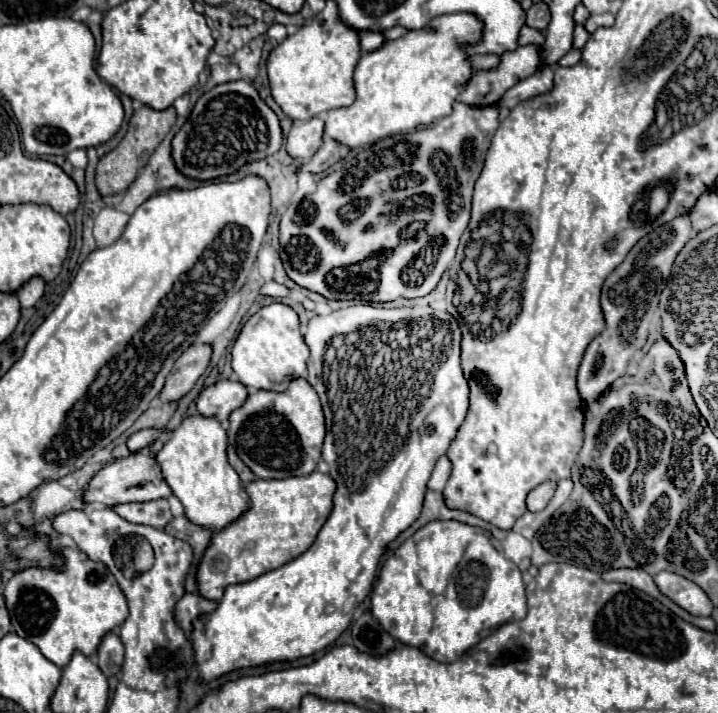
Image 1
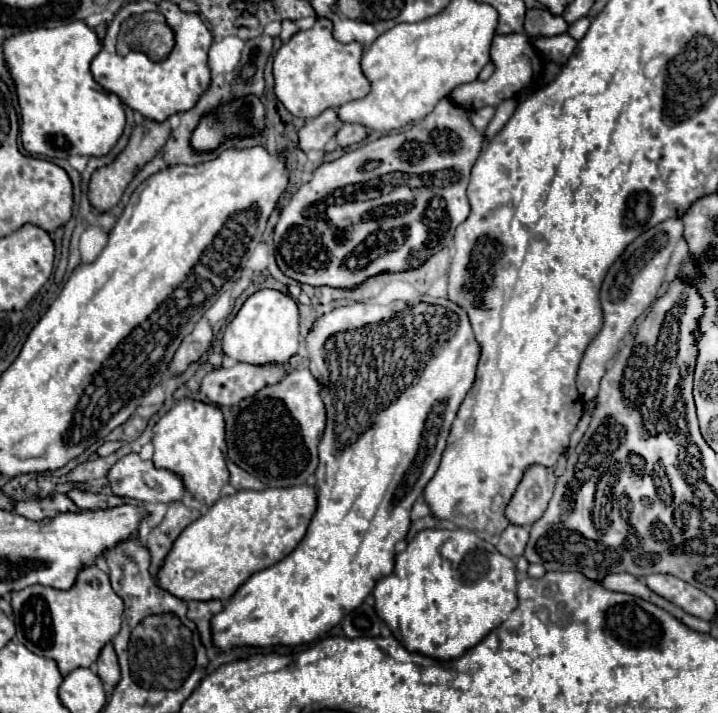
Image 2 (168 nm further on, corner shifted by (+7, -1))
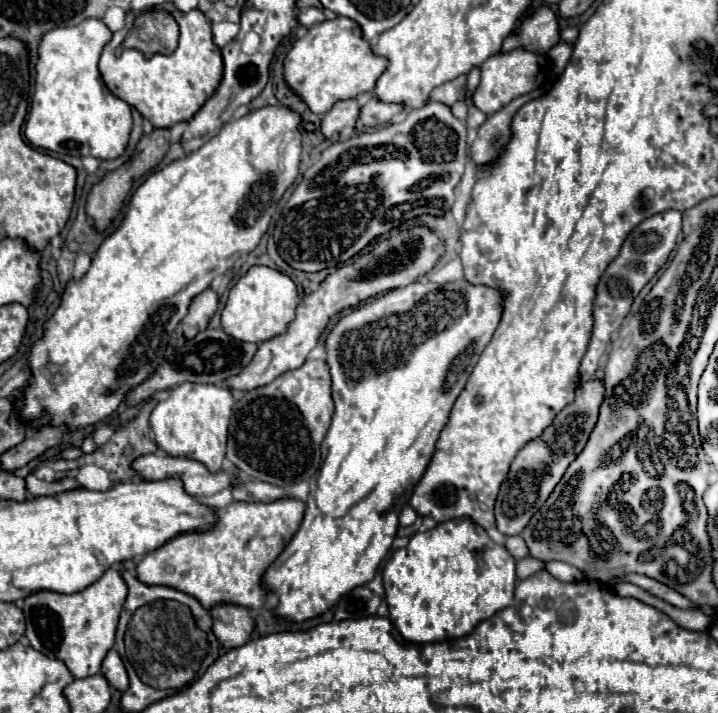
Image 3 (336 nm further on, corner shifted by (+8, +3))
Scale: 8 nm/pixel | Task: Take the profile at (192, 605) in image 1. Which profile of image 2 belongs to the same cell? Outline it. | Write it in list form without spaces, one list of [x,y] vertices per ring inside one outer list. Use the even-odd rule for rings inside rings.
[[[209,600],[209,602],[187,602],[189,606],[189,620],[193,620],[197,624],[197,630],[201,634],[203,644],[207,646],[207,650],[213,648],[213,636],[211,636],[211,618],[215,614],[219,614],[223,610],[223,602],[221,600]]]

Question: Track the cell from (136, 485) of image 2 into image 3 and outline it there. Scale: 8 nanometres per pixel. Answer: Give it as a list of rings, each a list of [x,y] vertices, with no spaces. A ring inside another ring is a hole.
[[[146,454],[138,456],[132,462],[132,470],[138,472],[138,476],[146,482],[156,482],[156,480],[168,480],[168,478],[178,478],[184,484],[184,490],[190,496],[204,494],[212,496],[220,492],[222,488],[230,486],[230,480],[234,480],[236,470],[220,470],[218,474],[210,474],[204,464],[188,458],[174,458],[168,454]]]

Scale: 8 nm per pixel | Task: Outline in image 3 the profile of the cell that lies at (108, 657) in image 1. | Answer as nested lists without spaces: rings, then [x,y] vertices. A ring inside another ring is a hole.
[[[114,648],[106,654],[100,672],[102,672],[102,676],[104,676],[116,690],[124,692],[124,690],[128,688],[126,668],[124,668],[124,664],[122,664],[122,660],[120,660],[120,656],[118,656],[118,652],[116,652]]]

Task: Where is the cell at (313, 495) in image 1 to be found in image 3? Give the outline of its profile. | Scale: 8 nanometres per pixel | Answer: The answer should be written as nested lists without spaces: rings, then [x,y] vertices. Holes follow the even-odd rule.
[[[280,498],[274,502],[234,500],[224,508],[216,508],[218,518],[210,530],[182,532],[138,560],[138,580],[186,592],[204,608],[210,608],[214,600],[260,608],[264,604],[262,572],[292,540],[304,518],[304,510],[306,504],[298,498]]]

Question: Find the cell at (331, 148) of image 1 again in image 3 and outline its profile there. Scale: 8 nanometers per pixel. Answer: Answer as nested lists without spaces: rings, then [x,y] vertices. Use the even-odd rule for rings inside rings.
[[[370,98],[362,108],[360,108],[360,122],[368,128],[376,128],[380,124],[388,124],[402,108],[398,104],[382,104],[380,100]]]

